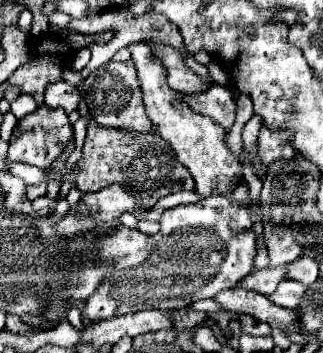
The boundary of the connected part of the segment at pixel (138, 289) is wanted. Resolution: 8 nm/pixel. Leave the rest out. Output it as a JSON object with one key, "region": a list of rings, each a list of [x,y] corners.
{"region":[[[242,182],[230,196],[216,194],[196,204],[164,210],[160,232],[154,236],[126,226],[118,226],[112,234],[102,236],[96,260],[114,260],[116,268],[84,304],[86,316],[92,322],[100,322],[144,308],[180,310],[196,300],[214,298],[216,292],[234,288],[254,268],[258,252],[246,200],[248,184]]]}

